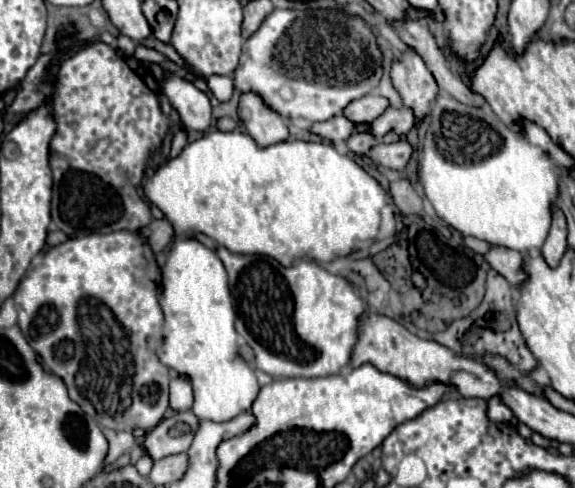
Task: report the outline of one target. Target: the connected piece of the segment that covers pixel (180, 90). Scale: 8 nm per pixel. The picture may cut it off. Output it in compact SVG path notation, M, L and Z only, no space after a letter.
M165 72L161 86L163 86L163 94L169 98L169 104L179 112L183 126L191 130L207 132L211 124L209 96L197 90L189 80L173 72Z

